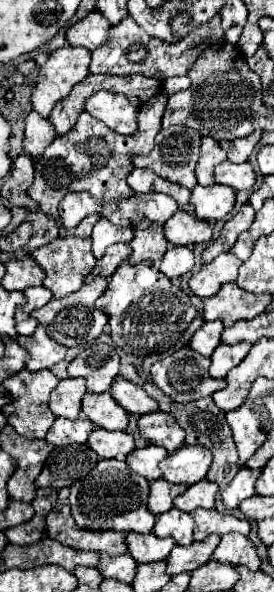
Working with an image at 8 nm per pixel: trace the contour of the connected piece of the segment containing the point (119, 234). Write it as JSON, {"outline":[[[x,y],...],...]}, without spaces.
{"outline":[[[100,219],[96,225],[94,225],[94,231],[92,231],[92,253],[96,259],[100,259],[104,255],[104,251],[114,245],[114,243],[130,243],[130,239],[134,237],[132,229],[130,227],[118,227],[114,223],[110,223],[108,219]]]}

